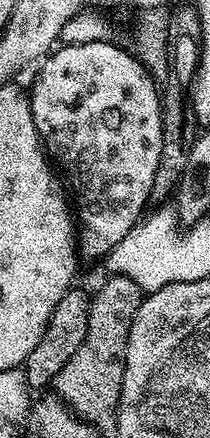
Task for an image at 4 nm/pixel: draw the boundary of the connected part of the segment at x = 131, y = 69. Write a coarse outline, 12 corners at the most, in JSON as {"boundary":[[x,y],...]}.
{"boundary":[[108,40],[57,47],[30,87],[68,175],[78,252],[145,215],[161,89]]}

